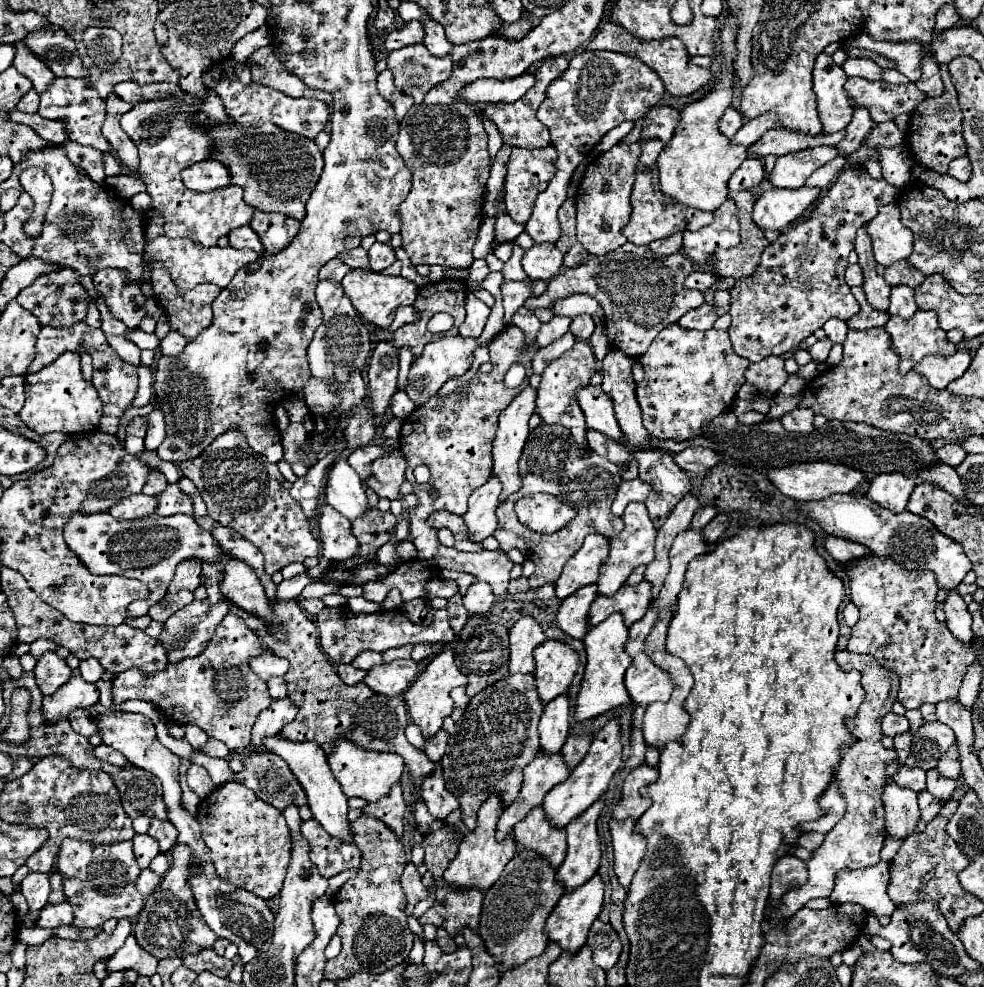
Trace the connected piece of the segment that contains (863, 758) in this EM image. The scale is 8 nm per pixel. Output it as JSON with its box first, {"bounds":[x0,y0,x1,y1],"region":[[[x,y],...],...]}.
{"bounds":[770,650,898,920],"region":[[[838,650],[834,660],[840,668],[846,670],[860,670],[862,672],[862,688],[866,692],[864,702],[860,704],[858,712],[848,718],[846,730],[856,738],[854,744],[848,744],[840,750],[842,758],[834,770],[834,782],[840,786],[840,796],[846,800],[846,814],[844,818],[826,834],[824,842],[812,852],[810,860],[806,860],[808,880],[796,888],[790,888],[776,906],[770,906],[772,916],[770,920],[788,920],[792,918],[804,904],[812,898],[828,898],[834,888],[834,874],[838,870],[854,870],[866,868],[880,862],[880,848],[884,844],[884,804],[882,792],[886,786],[886,768],[888,764],[896,762],[896,752],[886,750],[880,742],[882,730],[880,722],[890,712],[896,692],[898,692],[898,674],[882,668],[876,658],[866,654],[852,654],[848,650]]]}

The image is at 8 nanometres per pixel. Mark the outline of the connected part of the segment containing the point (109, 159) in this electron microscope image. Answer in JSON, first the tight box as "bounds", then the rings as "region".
{"bounds":[103,152,122,176],"region":[[[109,152],[103,154],[104,172],[106,176],[121,174],[122,167]]]}

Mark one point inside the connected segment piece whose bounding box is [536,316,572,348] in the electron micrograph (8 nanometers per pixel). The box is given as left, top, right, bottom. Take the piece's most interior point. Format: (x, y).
(549, 332)

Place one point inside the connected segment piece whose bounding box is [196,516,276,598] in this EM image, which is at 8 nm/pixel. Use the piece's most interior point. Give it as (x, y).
(230, 539)

